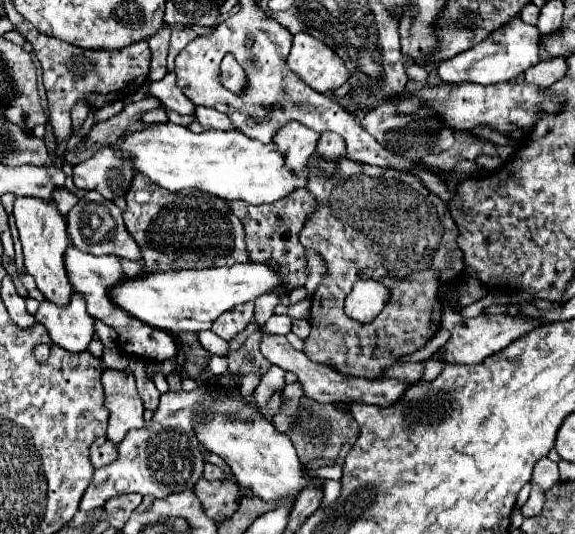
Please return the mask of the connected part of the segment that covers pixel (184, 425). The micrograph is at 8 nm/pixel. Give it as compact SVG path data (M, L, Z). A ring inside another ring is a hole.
M232 373L232 375L220 375L220 377L214 377L214 385L212 387L212 379L210 383L200 383L194 391L186 393L186 391L178 391L178 393L164 393L160 395L160 405L154 413L154 417L150 421L144 423L144 427L136 429L136 431L128 431L124 443L118 445L118 461L116 463L110 463L106 467L100 467L94 471L94 477L92 477L92 483L88 485L88 491L84 493L84 499L80 503L80 509L82 511L94 511L98 507L102 507L110 497L116 497L116 495L122 495L122 493L138 493L138 495L150 495L150 497L166 497L170 493L180 493L180 491L186 491L186 489L194 489L196 481L202 477L202 455L198 451L198 437L196 437L196 425L192 425L194 421L194 407L196 405L202 405L206 401L206 407L210 409L212 407L212 401L214 401L214 393L220 391L222 395L226 393L234 393L234 395L240 395L240 389L238 389L238 377L242 373Z

